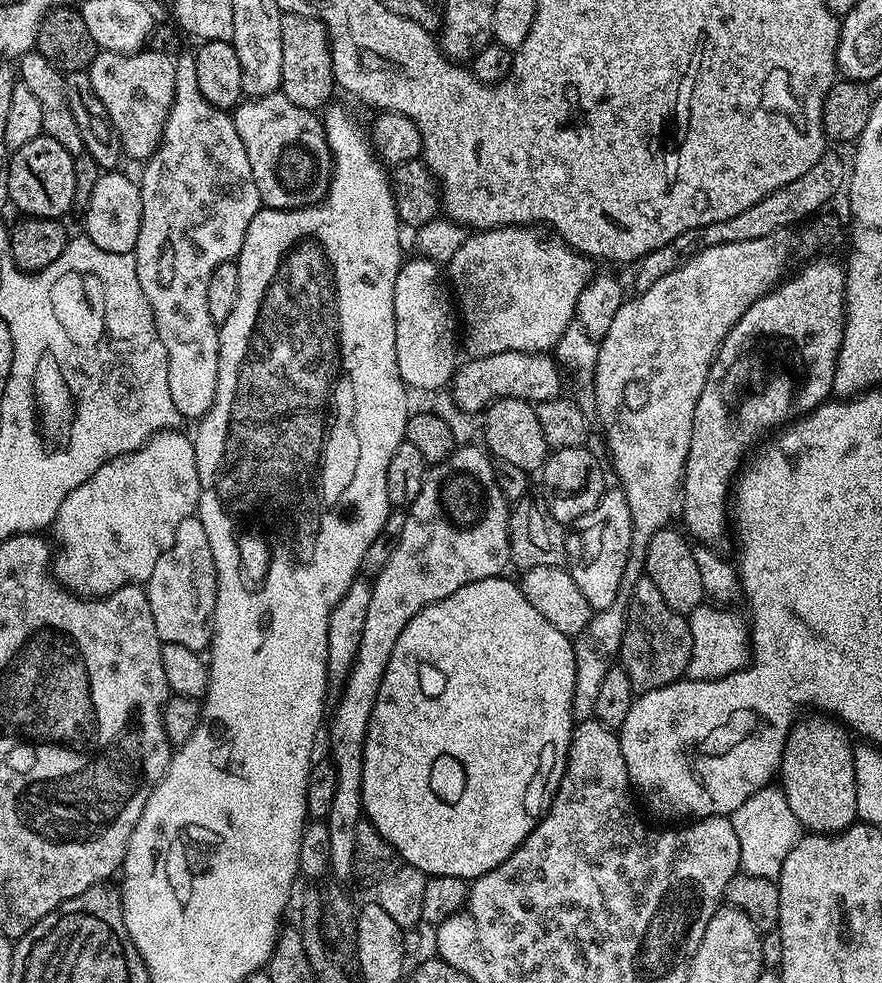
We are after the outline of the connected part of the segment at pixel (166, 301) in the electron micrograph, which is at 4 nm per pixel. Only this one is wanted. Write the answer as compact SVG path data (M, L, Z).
M177 55L174 60L174 98L160 145L143 165L144 173L138 176L142 222L134 255L138 286L142 286L142 294L146 294L154 314L158 338L162 338L162 346L166 346L170 398L174 398L174 406L178 406L185 421L196 422L210 410L218 386L220 329L214 318L210 318L206 306L206 286L218 266L231 264L239 257L246 242L246 230L262 205L258 186L254 186L250 158L246 158L246 146L242 146L242 138L238 138L231 115L225 109L210 106L210 102L202 98L198 74L194 71L196 57L184 55Z

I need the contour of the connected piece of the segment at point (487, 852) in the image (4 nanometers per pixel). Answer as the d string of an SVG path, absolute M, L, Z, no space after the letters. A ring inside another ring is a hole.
M503 575L491 576L478 582L470 582L454 594L426 606L410 622L406 630L398 634L394 654L386 662L386 674L370 714L364 743L362 762L363 815L394 846L401 861L407 867L417 868L425 876L453 876L466 881L477 880L482 874L494 870L534 830L536 821L544 815L556 788L562 782L564 767L572 741L572 703L574 702L574 650L572 640L562 630L550 626L534 606L525 598L515 579L504 580Z

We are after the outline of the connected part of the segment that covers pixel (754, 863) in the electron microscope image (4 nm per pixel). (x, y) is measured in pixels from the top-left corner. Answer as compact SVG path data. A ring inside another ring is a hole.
M769 786L758 790L750 798L746 798L742 806L738 806L730 819L734 834L738 834L740 872L745 876L779 881L782 862L786 862L786 854L794 850L802 835L798 818L794 818L794 810L790 810L790 802L786 802L784 789Z

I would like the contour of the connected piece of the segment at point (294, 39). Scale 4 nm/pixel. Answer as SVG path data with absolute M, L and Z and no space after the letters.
M291 14L281 15L280 21L282 22L282 78L279 91L283 92L286 98L290 98L290 102L294 102L294 106L302 106L311 112L323 109L324 100L331 98L332 88L334 89L332 45L328 43L328 32L324 29L324 23L309 16Z

